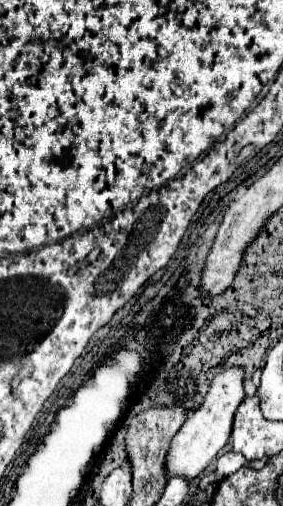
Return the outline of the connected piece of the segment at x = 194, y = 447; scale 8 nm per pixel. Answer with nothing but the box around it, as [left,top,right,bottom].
[164,367,246,483]

